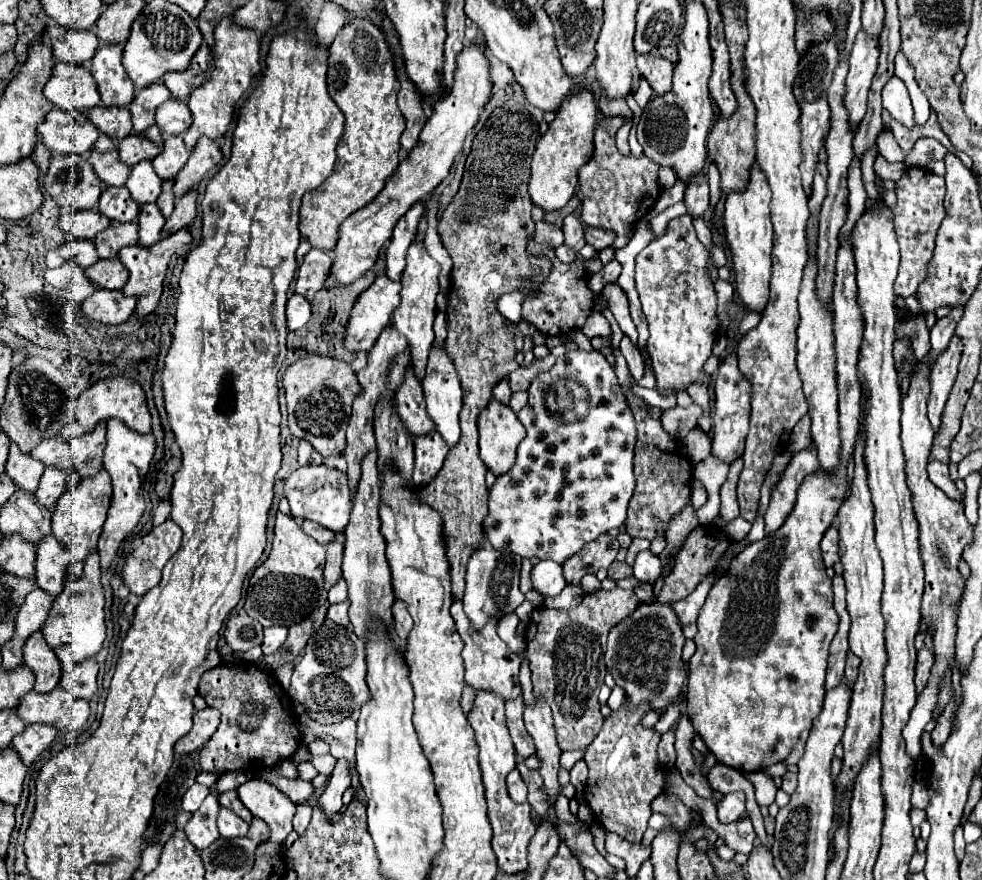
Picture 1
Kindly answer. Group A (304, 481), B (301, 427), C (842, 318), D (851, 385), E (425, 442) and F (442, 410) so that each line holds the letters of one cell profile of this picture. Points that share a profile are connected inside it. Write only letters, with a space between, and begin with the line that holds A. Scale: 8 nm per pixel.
A
B
C D
E
F

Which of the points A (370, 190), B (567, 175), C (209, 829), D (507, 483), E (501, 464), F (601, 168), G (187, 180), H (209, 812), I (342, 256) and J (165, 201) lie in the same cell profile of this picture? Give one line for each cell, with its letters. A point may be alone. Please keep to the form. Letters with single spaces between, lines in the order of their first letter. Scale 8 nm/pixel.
A
B
C H
D
E
F
G
I
J

